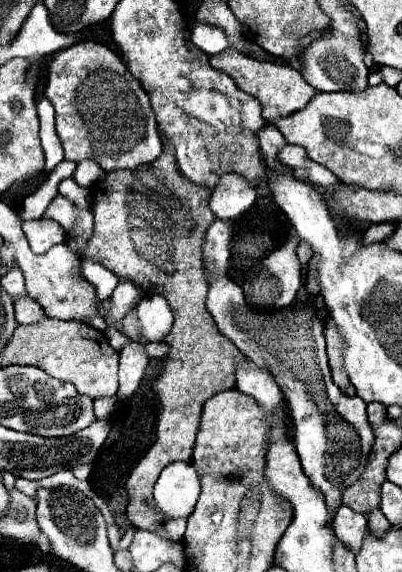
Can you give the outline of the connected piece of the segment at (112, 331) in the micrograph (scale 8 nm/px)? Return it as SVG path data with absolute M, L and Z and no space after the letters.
M108 327L105 331L105 335L109 340L109 344L118 352L120 352L126 343L126 337L121 334L116 328Z

